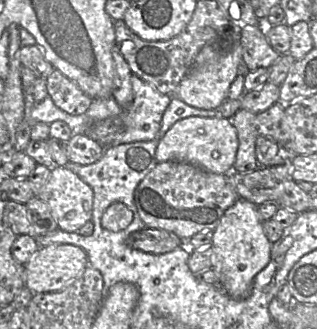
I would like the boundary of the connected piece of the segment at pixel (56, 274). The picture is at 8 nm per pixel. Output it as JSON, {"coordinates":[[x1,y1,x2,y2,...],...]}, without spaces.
{"coordinates":[[41,246,25,265,25,286,34,294,60,291,78,279,87,266,87,254,79,246]]}

